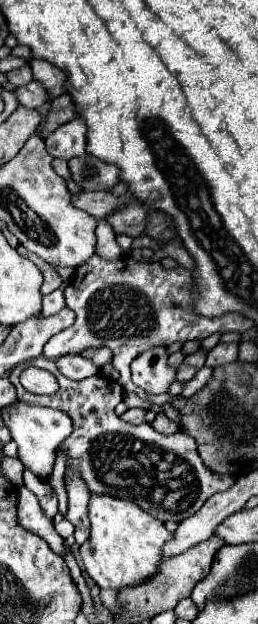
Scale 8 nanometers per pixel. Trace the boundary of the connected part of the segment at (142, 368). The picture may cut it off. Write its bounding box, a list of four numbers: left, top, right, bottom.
[131,347,177,395]

